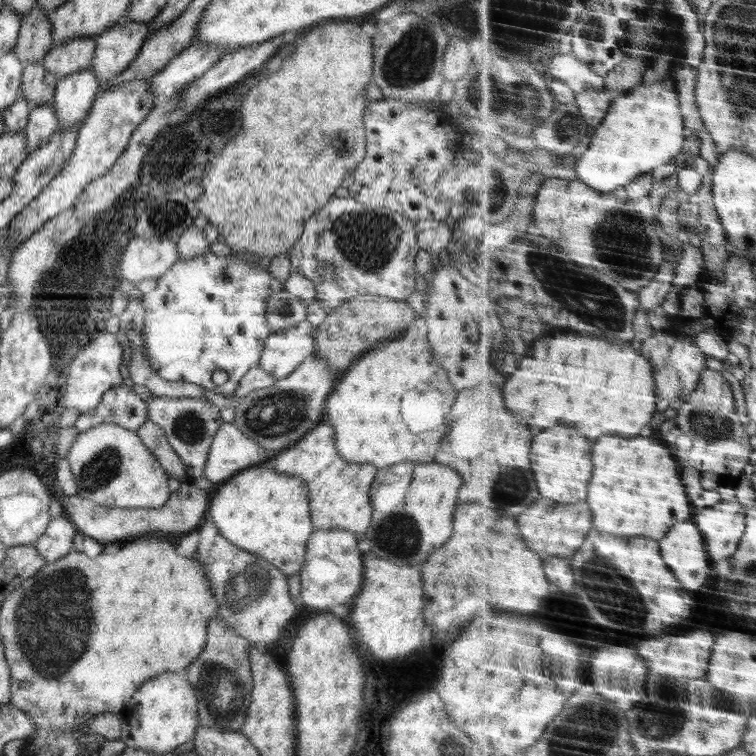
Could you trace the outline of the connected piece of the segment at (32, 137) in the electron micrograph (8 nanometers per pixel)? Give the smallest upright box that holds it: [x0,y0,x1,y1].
[23,103,58,155]

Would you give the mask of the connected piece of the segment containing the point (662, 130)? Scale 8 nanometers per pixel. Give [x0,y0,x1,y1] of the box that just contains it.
[575,77,688,193]

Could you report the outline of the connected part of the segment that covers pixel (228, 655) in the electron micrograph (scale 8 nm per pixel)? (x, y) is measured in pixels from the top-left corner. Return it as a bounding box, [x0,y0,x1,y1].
[186,618,253,733]

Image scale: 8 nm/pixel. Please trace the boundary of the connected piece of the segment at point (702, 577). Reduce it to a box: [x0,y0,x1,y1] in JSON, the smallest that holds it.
[662,520,712,590]

